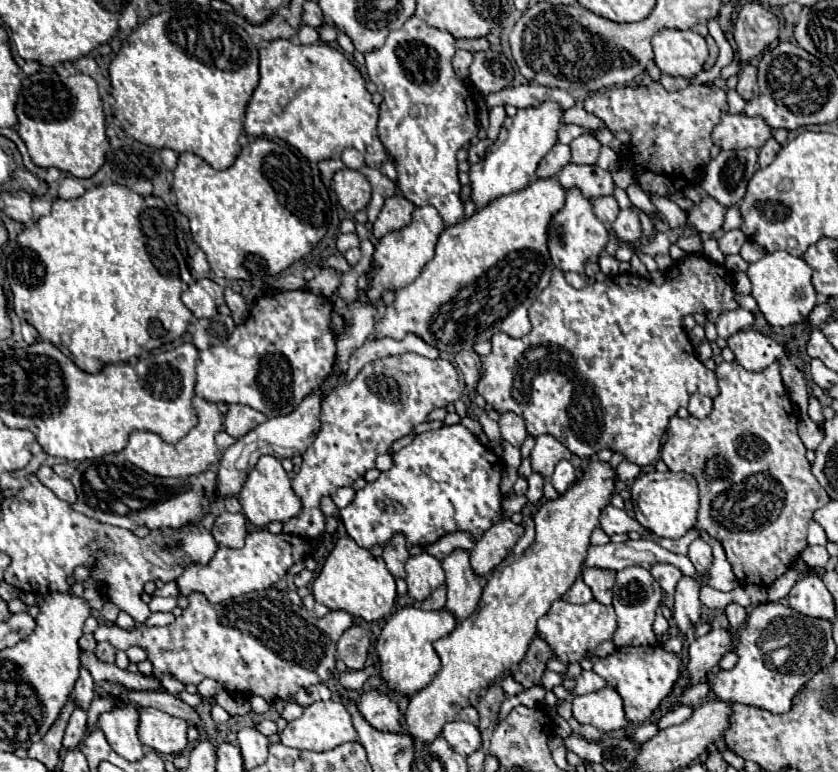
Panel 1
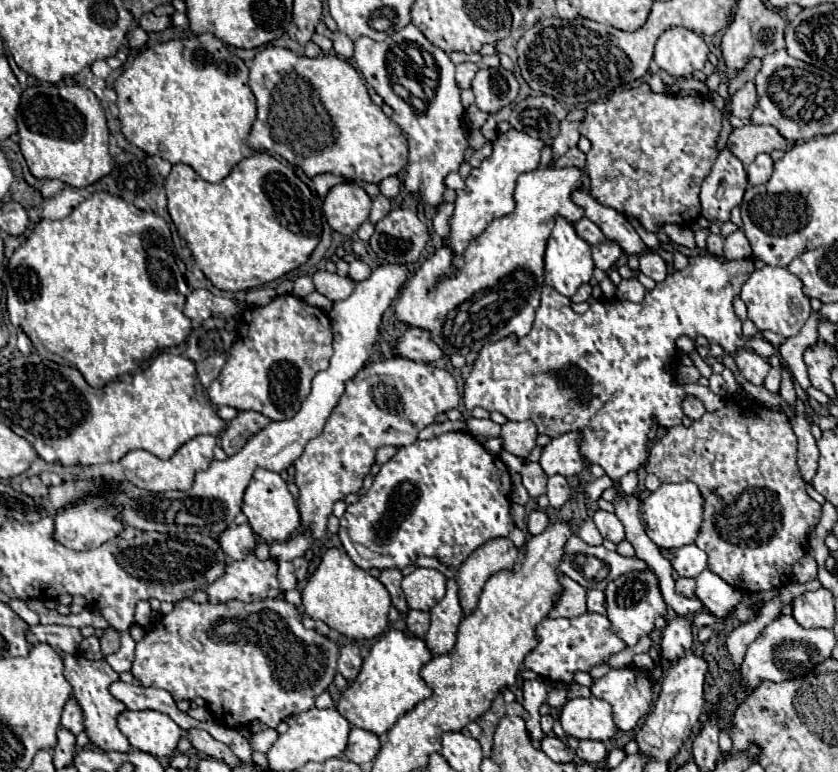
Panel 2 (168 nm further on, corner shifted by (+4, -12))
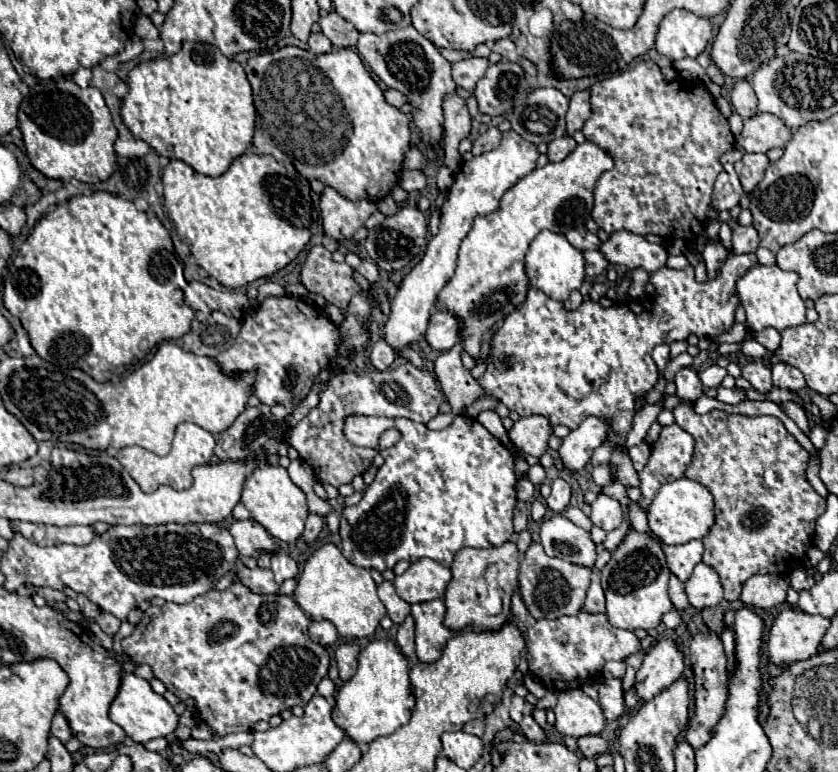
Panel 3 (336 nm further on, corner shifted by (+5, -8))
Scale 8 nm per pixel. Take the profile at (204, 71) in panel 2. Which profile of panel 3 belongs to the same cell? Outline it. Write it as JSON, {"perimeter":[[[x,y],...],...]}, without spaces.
{"perimeter":[[[186,40],[182,50],[170,58],[140,62],[128,72],[126,82],[128,94],[122,100],[122,122],[130,128],[134,138],[148,142],[160,156],[178,158],[204,176],[220,176],[228,170],[234,158],[246,152],[252,142],[256,110],[250,82],[244,68],[236,60],[228,60],[216,46]]]}

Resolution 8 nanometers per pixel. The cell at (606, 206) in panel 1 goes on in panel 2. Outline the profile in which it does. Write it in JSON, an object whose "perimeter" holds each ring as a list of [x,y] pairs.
{"perimeter":[[[581,218],[573,228],[575,228],[575,232],[577,232],[585,242],[589,242],[591,246],[605,242],[605,236],[603,236],[603,232],[599,230],[599,226],[595,226],[595,224],[593,224],[591,220],[587,220],[587,218]]]}

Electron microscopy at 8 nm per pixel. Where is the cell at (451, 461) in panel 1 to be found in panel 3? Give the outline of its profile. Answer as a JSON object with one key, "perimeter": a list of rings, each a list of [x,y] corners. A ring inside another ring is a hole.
{"perimeter":[[[350,416],[344,434],[356,446],[378,450],[386,460],[386,464],[378,468],[374,482],[366,488],[364,498],[356,506],[346,506],[340,520],[342,554],[352,564],[384,572],[394,568],[400,560],[416,562],[420,558],[432,558],[450,568],[456,552],[466,546],[492,548],[510,540],[514,532],[512,510],[516,504],[514,456],[476,418],[456,416],[448,428],[434,432],[412,420]],[[390,428],[400,432],[400,440],[392,448],[380,448],[380,436]]]}

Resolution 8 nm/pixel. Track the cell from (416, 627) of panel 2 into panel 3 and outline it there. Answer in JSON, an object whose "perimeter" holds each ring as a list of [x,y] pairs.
{"perimeter":[[[408,616],[408,618],[404,620],[404,624],[400,624],[398,636],[396,636],[396,644],[400,646],[400,650],[408,656],[408,660],[410,660],[412,664],[418,662],[418,658],[416,658],[416,654],[414,654],[414,630],[416,630],[414,618]]]}

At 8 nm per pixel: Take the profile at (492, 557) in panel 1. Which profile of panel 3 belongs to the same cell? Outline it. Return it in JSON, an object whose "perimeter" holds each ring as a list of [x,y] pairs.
{"perimeter":[[[514,542],[496,548],[462,548],[452,562],[452,580],[446,588],[446,620],[450,630],[472,626],[476,630],[496,630],[510,616],[510,596],[518,586],[520,554]]]}

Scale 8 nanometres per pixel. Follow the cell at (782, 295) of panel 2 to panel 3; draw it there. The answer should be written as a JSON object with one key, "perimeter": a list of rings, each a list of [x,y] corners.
{"perimeter":[[[758,264],[758,266],[750,268],[742,278],[738,278],[736,290],[738,290],[740,302],[746,310],[748,326],[752,330],[764,330],[764,328],[772,326],[778,332],[782,332],[790,326],[804,324],[806,322],[806,306],[796,290],[796,282],[798,282],[796,272],[784,272],[778,264],[772,264],[772,266]]]}

